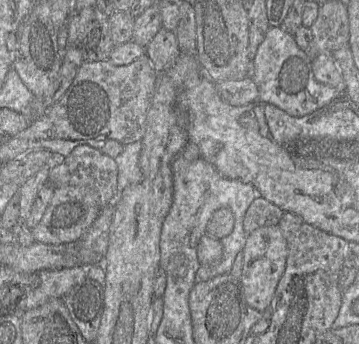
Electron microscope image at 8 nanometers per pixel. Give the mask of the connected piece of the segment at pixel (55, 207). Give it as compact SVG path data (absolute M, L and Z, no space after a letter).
M55 187L52 199L41 219L32 229L36 242L60 245L75 244L91 227L101 212L98 193L88 187Z

